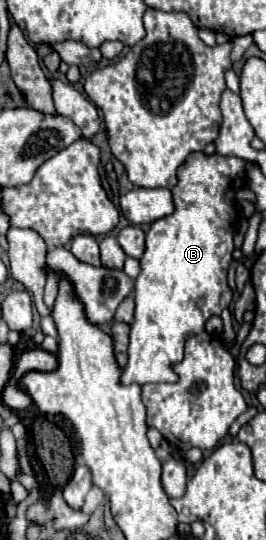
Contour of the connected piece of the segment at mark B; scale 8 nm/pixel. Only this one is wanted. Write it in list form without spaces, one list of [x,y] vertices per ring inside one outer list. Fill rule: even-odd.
[[[194,152],[178,168],[178,184],[172,188],[174,212],[166,218],[160,218],[150,224],[146,232],[146,248],[140,258],[142,272],[136,278],[136,312],[130,326],[130,344],[128,344],[128,364],[122,372],[124,384],[148,384],[148,382],[176,382],[178,376],[170,368],[174,362],[184,358],[184,342],[200,334],[210,316],[220,314],[232,300],[232,290],[228,288],[226,274],[232,262],[234,250],[234,230],[240,218],[236,192],[246,186],[246,160]],[[204,298],[202,308],[196,308],[196,300]]]

